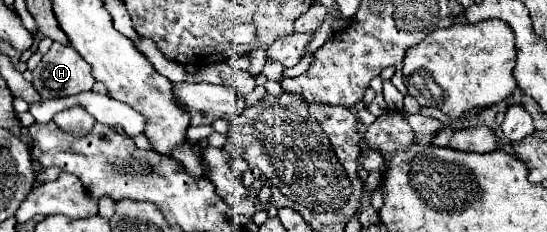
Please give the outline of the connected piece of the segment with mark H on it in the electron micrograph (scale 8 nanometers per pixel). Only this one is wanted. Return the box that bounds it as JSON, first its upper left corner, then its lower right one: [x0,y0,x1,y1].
[34,42,94,98]

